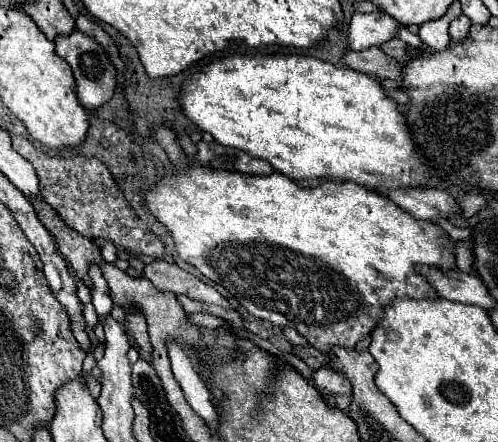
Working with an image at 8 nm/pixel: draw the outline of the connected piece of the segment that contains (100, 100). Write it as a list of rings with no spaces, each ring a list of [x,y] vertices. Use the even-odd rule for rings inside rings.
[[[73,30],[69,36],[55,38],[57,54],[71,66],[73,78],[75,78],[75,94],[81,102],[81,106],[87,112],[95,112],[103,104],[111,100],[111,94],[117,90],[117,68],[111,64],[111,58],[103,50],[101,44],[93,40],[93,36],[85,36],[81,30]]]

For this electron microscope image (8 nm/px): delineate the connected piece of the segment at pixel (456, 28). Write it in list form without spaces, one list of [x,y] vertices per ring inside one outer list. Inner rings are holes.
[[[457,16],[451,20],[449,24],[449,34],[453,40],[463,40],[469,32],[469,26],[471,26],[471,20],[467,20],[467,16]]]

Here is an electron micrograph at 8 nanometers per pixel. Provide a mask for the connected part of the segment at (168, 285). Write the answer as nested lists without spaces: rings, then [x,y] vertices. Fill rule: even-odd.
[[[151,262],[147,266],[147,280],[151,280],[159,290],[167,290],[173,294],[185,294],[193,300],[205,302],[205,304],[219,304],[229,308],[229,302],[211,286],[203,284],[197,276],[183,270],[177,264],[169,262]]]

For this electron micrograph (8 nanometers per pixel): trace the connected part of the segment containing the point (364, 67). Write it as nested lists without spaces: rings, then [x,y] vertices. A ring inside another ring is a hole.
[[[367,48],[363,52],[347,52],[343,56],[343,64],[357,72],[365,72],[369,76],[379,76],[399,80],[401,78],[401,66],[399,62],[391,60],[387,54],[383,54],[379,48]]]

